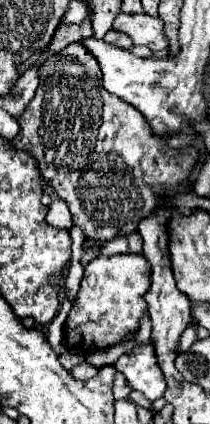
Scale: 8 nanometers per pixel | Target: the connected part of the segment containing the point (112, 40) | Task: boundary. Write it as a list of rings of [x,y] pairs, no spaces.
[[[110,30],[104,38],[102,38],[106,44],[114,44],[114,46],[118,46],[118,48],[124,48],[124,50],[130,50],[134,44],[132,44],[132,40],[126,36],[126,34],[122,34],[122,32],[116,32],[116,30]]]

